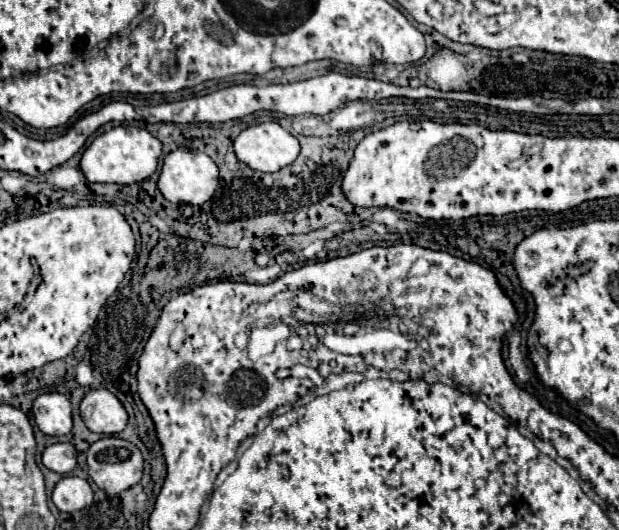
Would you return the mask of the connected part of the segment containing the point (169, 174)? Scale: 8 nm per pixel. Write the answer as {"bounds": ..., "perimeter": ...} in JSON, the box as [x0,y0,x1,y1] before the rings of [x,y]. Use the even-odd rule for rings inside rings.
{"bounds":[158,149,218,205],"perimeter":[[[176,149],[166,155],[162,171],[160,171],[160,179],[158,179],[158,189],[168,201],[204,205],[206,201],[212,199],[216,187],[218,187],[218,167],[206,153]]]}

